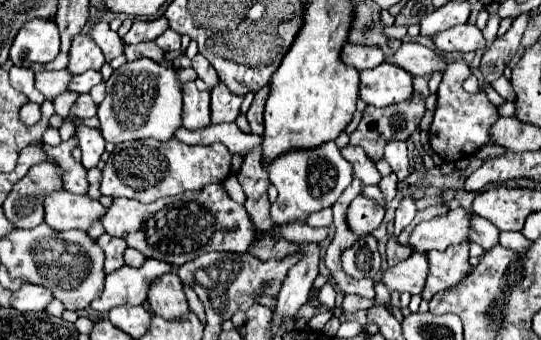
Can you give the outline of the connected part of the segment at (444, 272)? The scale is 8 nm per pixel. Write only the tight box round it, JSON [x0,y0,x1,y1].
[423,242,473,300]

